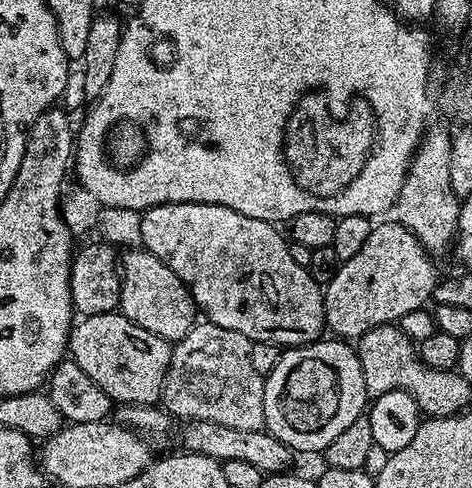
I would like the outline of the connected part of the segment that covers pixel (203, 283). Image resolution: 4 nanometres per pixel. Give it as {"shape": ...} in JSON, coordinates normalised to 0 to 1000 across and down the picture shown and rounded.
{"shape":[[[341,418],[328,426],[311,426],[301,436],[297,480],[301,482],[301,508],[322,518],[331,529],[339,529],[339,537],[347,537],[347,545],[356,545],[390,576],[407,602],[417,637],[426,645],[430,639],[436,645],[430,650],[443,662],[458,668],[475,668],[475,676],[500,676],[500,684],[517,684],[517,693],[525,693],[542,705],[585,705],[600,715],[627,713],[644,705],[663,705],[684,686],[691,672],[691,617],[686,613],[684,584],[672,582],[659,570],[655,549],[636,545],[617,527],[608,486],[600,477],[597,486],[581,467],[587,465],[570,451],[525,447],[500,430],[483,430],[483,422],[458,422],[456,418]]]}

